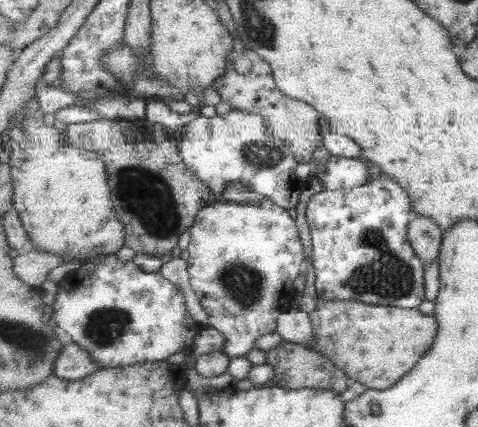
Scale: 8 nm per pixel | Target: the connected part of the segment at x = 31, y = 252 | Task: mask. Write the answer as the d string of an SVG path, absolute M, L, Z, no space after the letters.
M35 248L28 249L28 252L19 253L14 258L14 272L21 281L33 288L40 289L48 282L47 275L51 270L65 263L65 257L61 254L50 254L40 252Z

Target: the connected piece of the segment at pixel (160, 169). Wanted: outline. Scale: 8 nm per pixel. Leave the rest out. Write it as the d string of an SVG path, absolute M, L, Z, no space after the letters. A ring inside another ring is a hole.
M105 117L93 122L70 124L67 126L69 139L73 141L75 148L93 151L103 159L108 168L109 184L112 188L114 208L125 225L125 246L131 248L137 254L155 256L161 258L169 255L179 244L181 234L190 232L196 222L197 214L207 206L211 206L216 200L207 182L201 180L195 172L189 170L181 156L178 142L145 142L135 140L133 144L125 142L125 130L141 130L141 119L135 121L109 120Z

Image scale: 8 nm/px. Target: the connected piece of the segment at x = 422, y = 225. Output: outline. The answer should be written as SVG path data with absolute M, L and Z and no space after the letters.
M419 214L409 226L408 237L425 265L440 263L444 230L433 218Z

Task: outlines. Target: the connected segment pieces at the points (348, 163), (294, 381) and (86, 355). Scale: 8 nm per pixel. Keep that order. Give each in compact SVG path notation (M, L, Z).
M331 157L325 165L312 168L311 174L319 178L324 190L341 190L341 188L355 188L367 184L369 163L362 158Z
M284 340L279 346L265 351L265 354L266 362L273 365L275 371L277 371L275 378L273 378L273 381L270 383L275 387L293 390L315 388L325 391L329 390L339 395L349 389L349 386L347 386L349 376L344 369L337 367L329 358L317 352L317 350Z
M73 341L65 345L61 355L57 357L55 375L65 380L83 380L101 367L103 366L99 362L93 360L89 350Z

